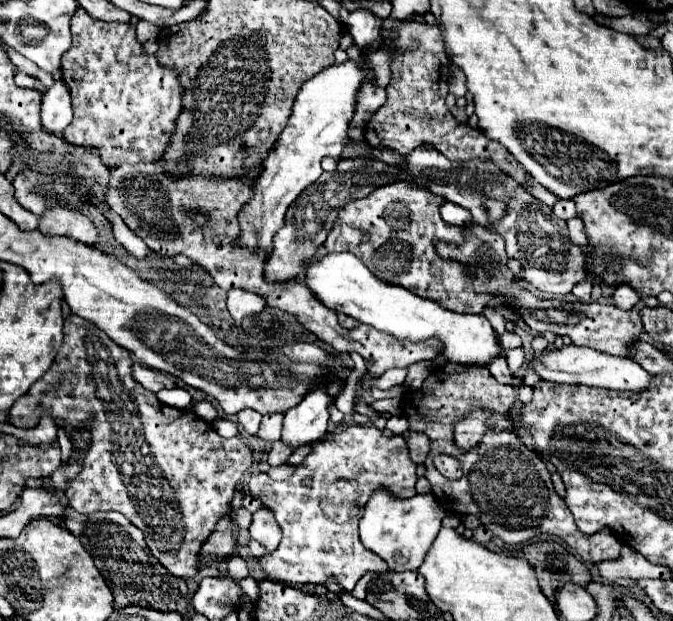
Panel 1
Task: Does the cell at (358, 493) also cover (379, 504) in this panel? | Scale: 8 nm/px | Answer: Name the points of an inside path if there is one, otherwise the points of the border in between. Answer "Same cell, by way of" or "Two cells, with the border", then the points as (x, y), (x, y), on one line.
Two cells, with the border (359, 525), (359, 520), (361, 520), (364, 514), (365, 506), (377, 490), (385, 489), (394, 497), (406, 499)

